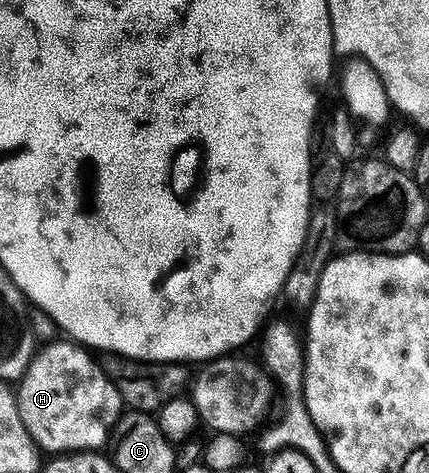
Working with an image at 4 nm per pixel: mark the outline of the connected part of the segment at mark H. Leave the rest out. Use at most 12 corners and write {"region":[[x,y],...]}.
{"region":[[91,350],[35,352],[18,414],[43,454],[101,450],[122,397]]}

